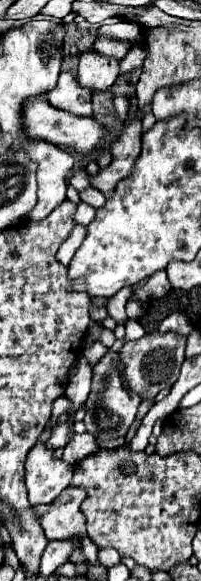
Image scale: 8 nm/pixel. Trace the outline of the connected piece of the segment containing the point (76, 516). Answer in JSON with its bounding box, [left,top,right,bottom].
[33,487,97,565]

